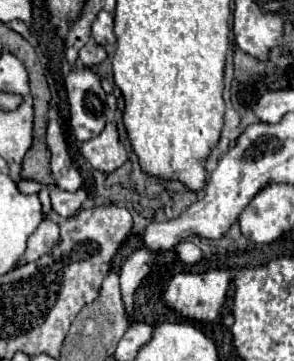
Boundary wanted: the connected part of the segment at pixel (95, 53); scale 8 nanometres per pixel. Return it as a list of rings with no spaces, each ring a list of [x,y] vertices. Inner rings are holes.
[[[85,45],[81,51],[79,51],[79,59],[85,63],[85,65],[97,65],[101,63],[103,59],[107,57],[103,45]]]

